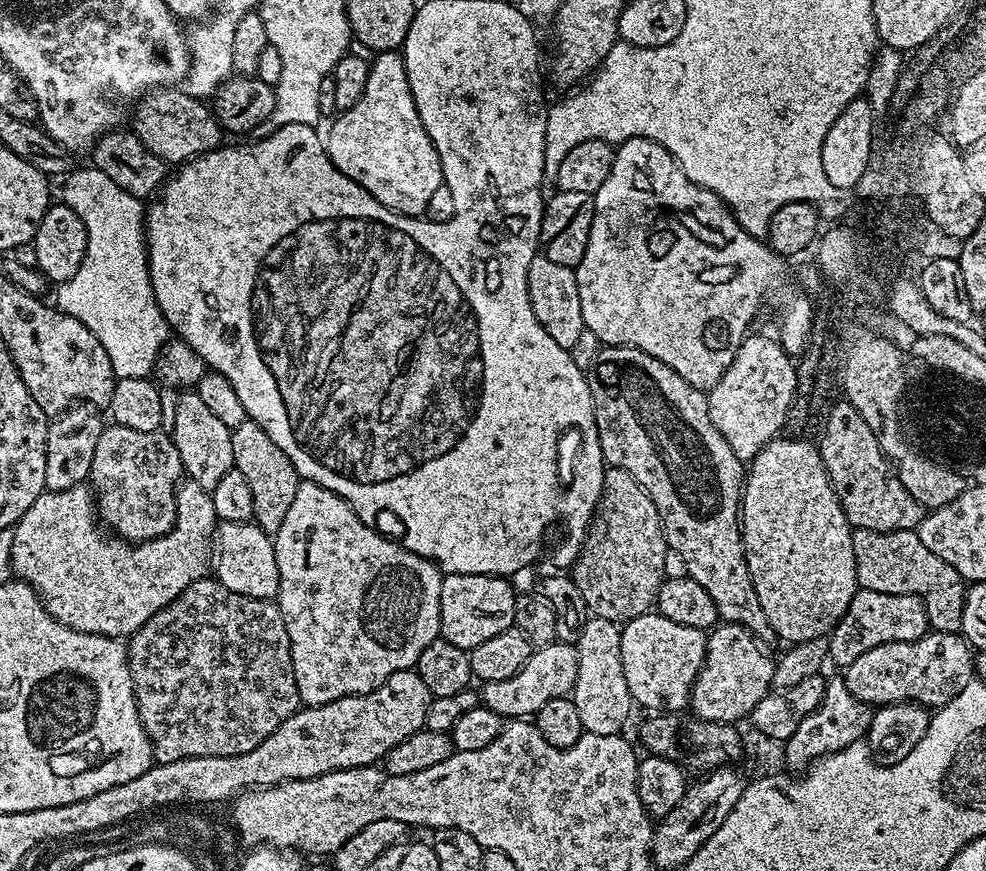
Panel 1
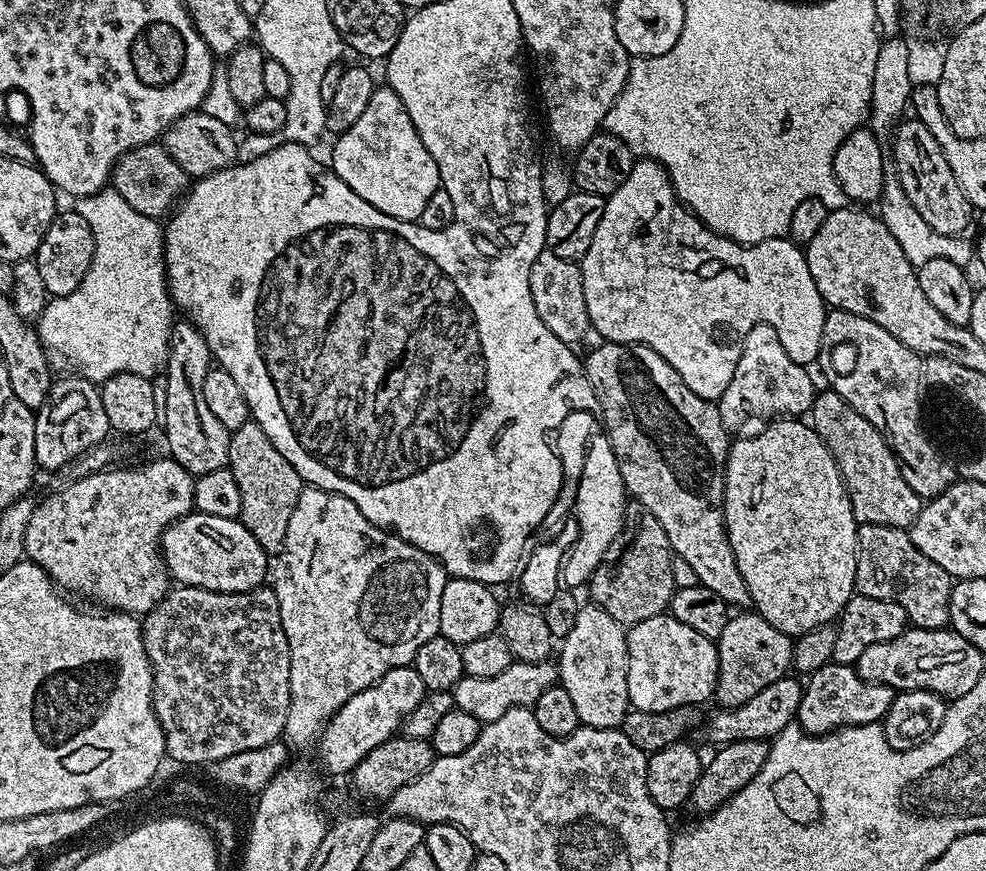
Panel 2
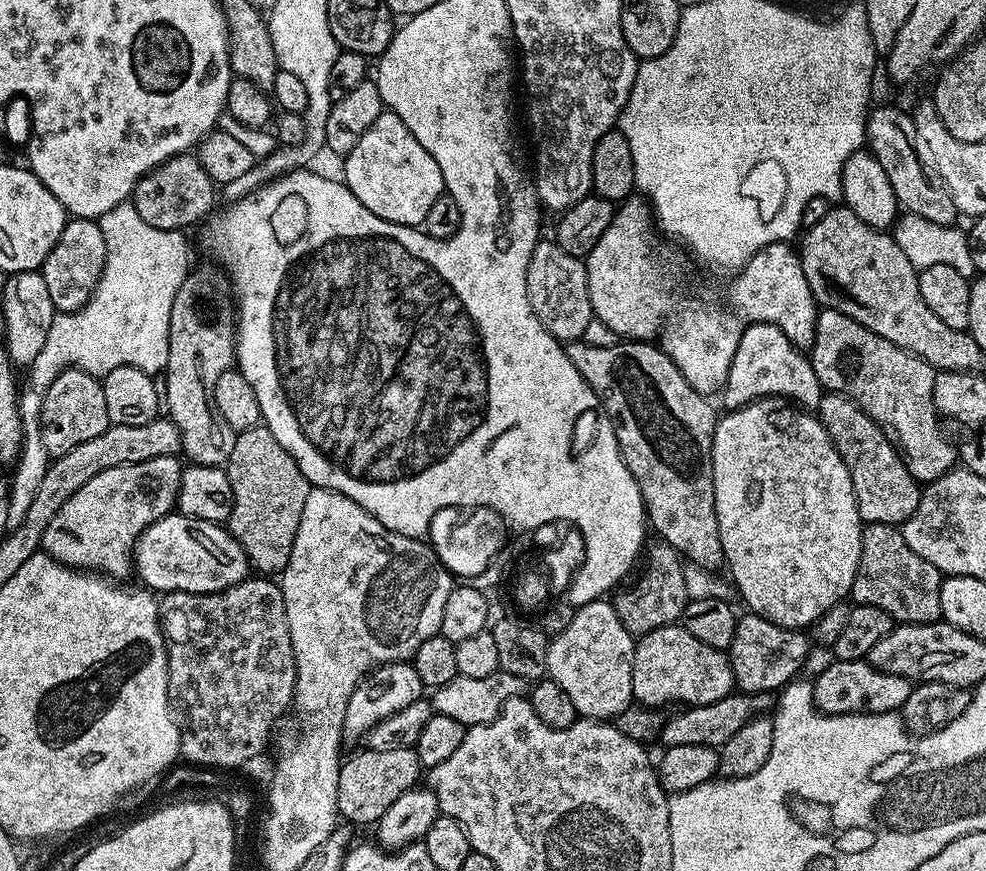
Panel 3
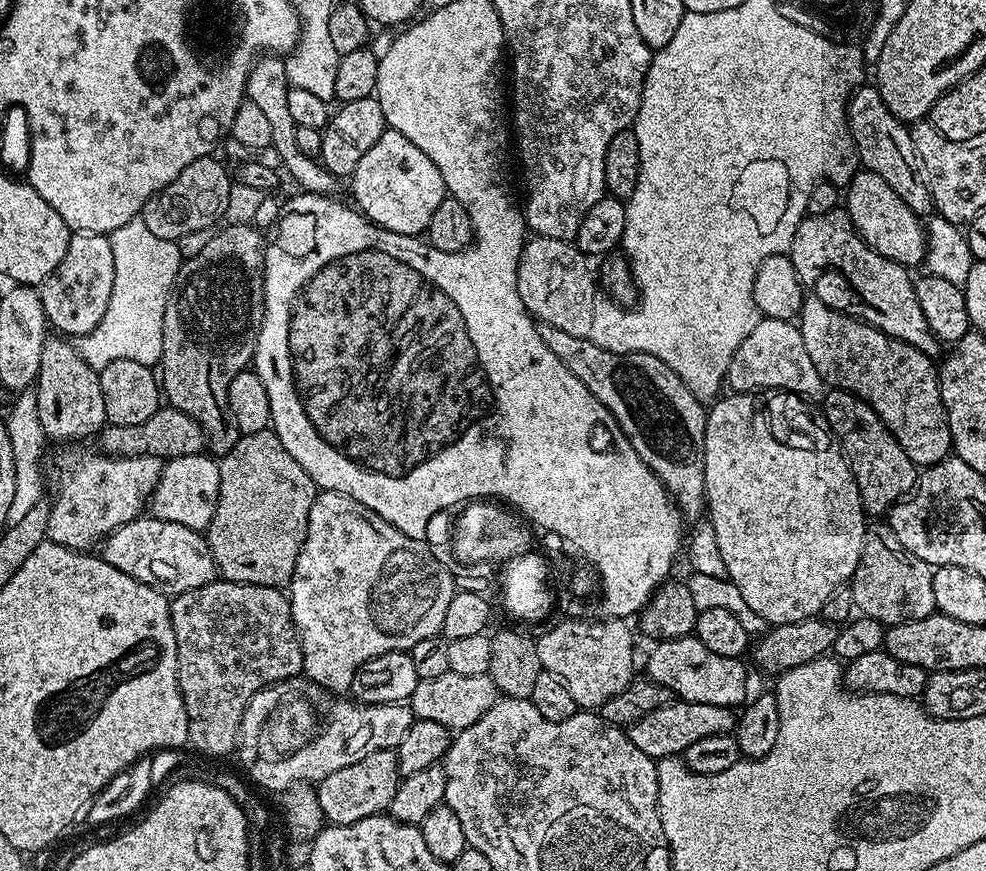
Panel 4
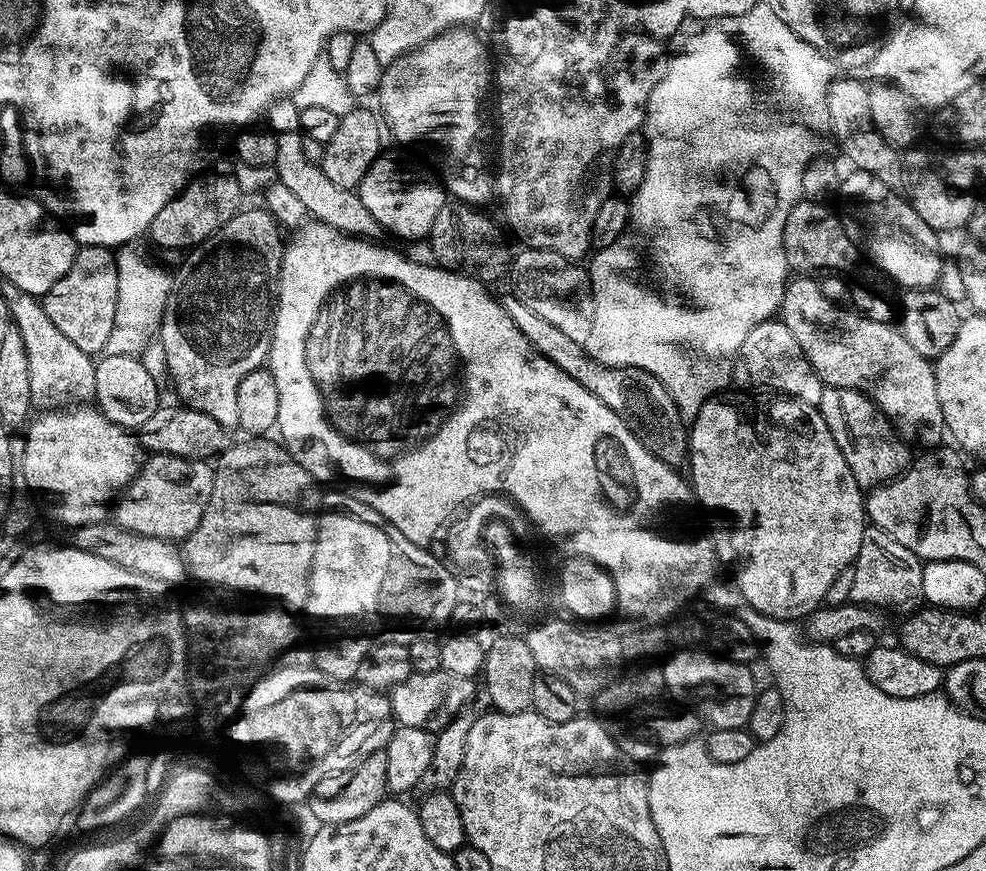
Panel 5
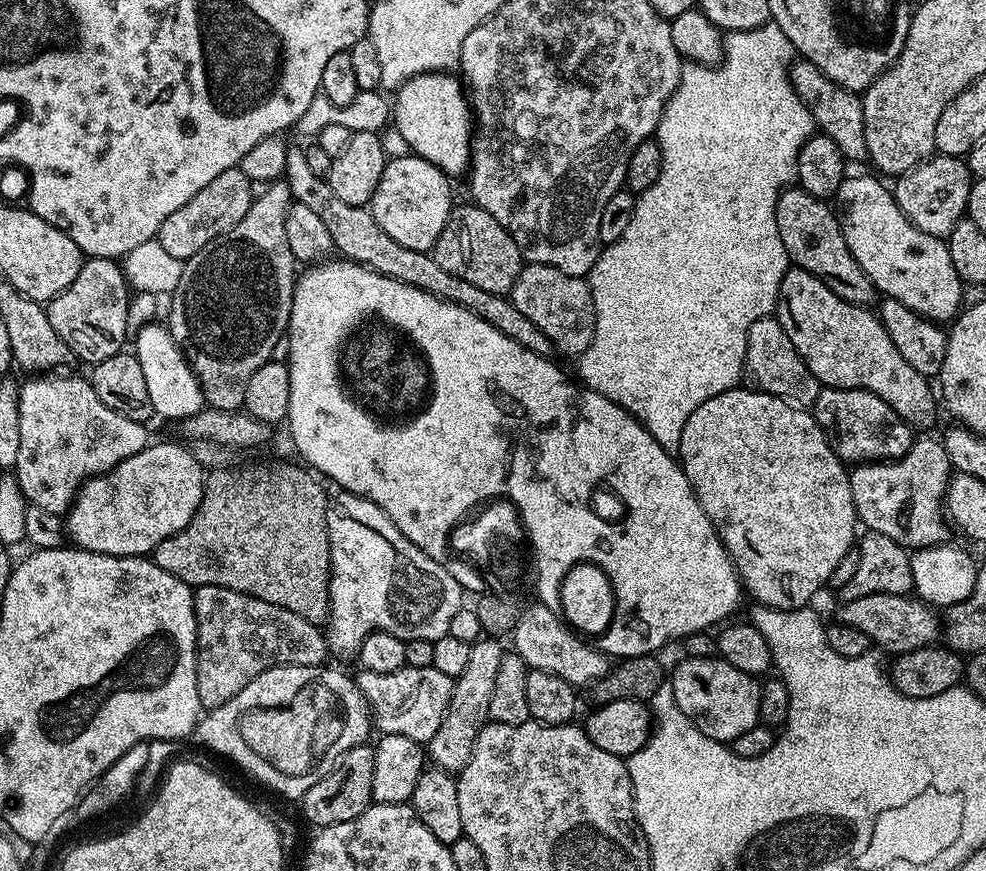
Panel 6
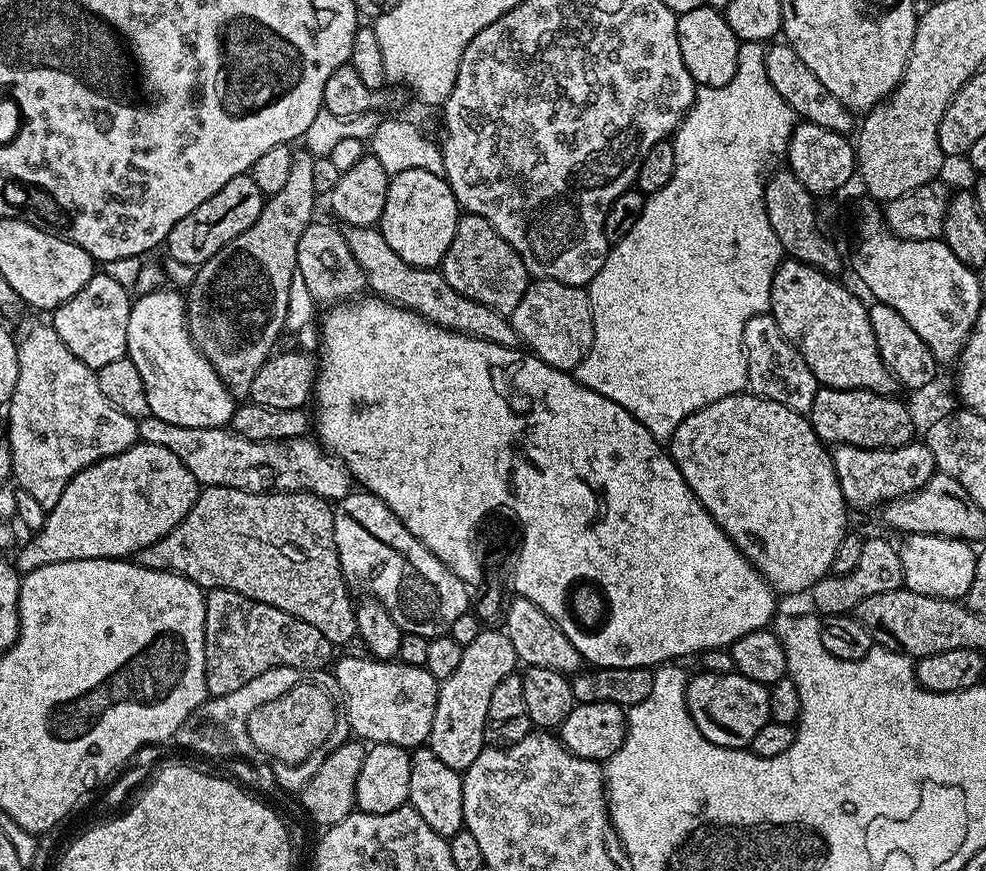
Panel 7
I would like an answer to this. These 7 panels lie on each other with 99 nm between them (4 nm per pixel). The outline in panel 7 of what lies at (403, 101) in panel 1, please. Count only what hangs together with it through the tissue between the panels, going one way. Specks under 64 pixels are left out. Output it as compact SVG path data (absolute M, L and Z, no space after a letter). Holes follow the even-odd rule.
M422 169L404 170L388 181L386 206L382 206L382 218L378 227L382 238L386 238L386 243L394 249L398 258L402 258L402 262L410 262L410 266L419 268L439 269L446 258L446 250L450 250L450 242L454 242L454 230L461 215L462 209L443 176Z

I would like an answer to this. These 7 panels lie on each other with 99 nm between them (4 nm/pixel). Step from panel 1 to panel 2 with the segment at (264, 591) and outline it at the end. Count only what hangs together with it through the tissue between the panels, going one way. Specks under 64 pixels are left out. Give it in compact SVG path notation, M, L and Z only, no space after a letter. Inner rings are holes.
M191 512L171 524L161 536L161 555L169 575L183 587L214 590L215 593L246 593L261 587L270 576L270 556L262 550L258 538L254 538L239 519L219 518L213 515Z

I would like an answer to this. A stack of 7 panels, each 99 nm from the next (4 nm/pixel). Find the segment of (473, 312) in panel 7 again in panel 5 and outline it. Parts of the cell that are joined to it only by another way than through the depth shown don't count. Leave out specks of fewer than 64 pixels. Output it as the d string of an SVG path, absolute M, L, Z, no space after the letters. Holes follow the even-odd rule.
M285 98L276 100L266 113L266 124L276 136L278 142L278 154L274 165L275 179L286 190L290 190L306 206L309 217L313 221L329 224L334 230L345 232L347 236L356 236L361 240L375 241L381 235L380 223L362 206L362 198L359 191L334 186L330 178L320 169L319 164L312 164L302 154L304 133L300 131L300 109L296 107L295 99ZM508 294L508 297L503 297L502 303L514 326L518 326L522 334L526 334L526 342L530 342L530 346L534 346L534 350L538 350L542 358L550 358L550 362L554 362L558 370L566 370L566 374L570 374L574 382L586 386L586 390L590 390L590 394L594 394L598 402L606 402L606 406L610 406L610 410L614 410L614 414L618 414L618 418L622 418L622 422L630 426L632 433L653 454L662 458L662 462L680 466L687 461L689 429L686 427L686 421L680 415L674 398L670 398L670 394L658 382L658 378L654 378L654 374L637 368L602 366L602 362L590 358L589 349L585 345L574 342L574 338L544 321L535 310L522 306L516 295Z

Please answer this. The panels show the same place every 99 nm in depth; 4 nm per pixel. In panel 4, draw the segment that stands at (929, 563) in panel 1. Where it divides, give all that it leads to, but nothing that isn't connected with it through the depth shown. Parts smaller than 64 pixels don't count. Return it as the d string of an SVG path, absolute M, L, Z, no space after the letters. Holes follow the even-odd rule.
M872 522L865 527L862 554L850 587L856 603L855 611L885 626L914 622L936 612L933 565L922 562L918 554L910 554L910 550L898 542L894 530L884 522Z

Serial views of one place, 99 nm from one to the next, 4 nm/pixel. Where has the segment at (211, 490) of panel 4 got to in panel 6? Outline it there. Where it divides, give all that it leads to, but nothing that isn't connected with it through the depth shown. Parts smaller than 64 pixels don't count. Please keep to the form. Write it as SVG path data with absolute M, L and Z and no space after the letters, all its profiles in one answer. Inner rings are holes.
M149 443L148 447L141 450L138 454L134 454L130 458L118 462L118 466L113 468L112 471L103 472L100 476L94 476L85 480L84 485L80 487L80 491L76 494L76 499L72 501L71 508L69 508L66 513L67 539L77 548L85 548L88 552L100 552L103 556L147 557L149 554L155 553L156 547L166 538L170 538L174 534L178 534L182 531L190 522L190 518L194 518L194 510L198 510L198 506L202 502L205 479L206 469L203 464L198 462L196 453L191 447L183 448L180 444Z

